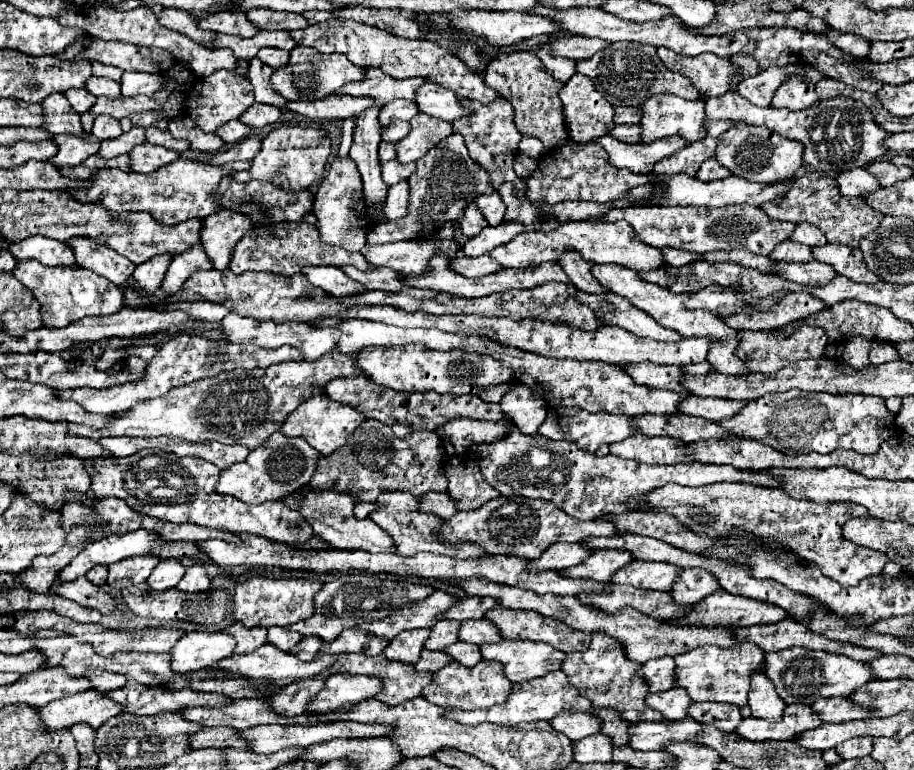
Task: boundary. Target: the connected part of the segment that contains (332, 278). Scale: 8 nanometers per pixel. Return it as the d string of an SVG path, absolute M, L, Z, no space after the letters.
M318 266L318 268L304 268L302 270L306 274L306 278L322 288L324 292L330 292L332 296L340 296L340 298L346 298L346 296L360 296L366 292L366 288L362 288L362 284L350 280L342 268L336 268L336 266Z

